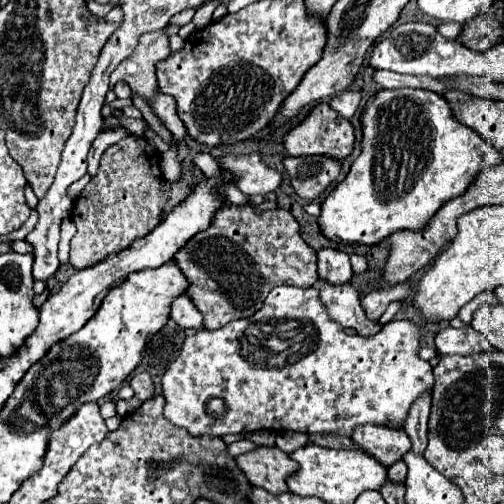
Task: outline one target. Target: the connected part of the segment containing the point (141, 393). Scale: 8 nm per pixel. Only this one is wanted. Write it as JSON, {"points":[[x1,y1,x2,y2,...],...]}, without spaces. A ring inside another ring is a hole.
{"points":[[148,372,134,374,134,376,132,376,132,380,130,380,130,386,134,388,134,392,136,392,136,398,140,398,142,402,154,396,154,384]]}

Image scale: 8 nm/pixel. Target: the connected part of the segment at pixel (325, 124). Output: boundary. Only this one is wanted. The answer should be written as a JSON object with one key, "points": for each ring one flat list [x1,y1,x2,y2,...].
{"points":[[318,104,302,124,298,124,294,130,290,130,284,136,284,148,288,156,330,156,334,160,344,160,354,146,354,128,350,120,340,118,336,110,332,110,328,104]]}

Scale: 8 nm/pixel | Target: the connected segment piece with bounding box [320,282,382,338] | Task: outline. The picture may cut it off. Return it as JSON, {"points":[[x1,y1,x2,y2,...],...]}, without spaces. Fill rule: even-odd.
{"points":[[320,282,320,298,324,306,330,312,330,318,340,322,344,328,356,330,358,336,374,336,380,332,382,326,368,322,362,306,360,306,360,296,358,292,350,286,328,286,328,282]]}

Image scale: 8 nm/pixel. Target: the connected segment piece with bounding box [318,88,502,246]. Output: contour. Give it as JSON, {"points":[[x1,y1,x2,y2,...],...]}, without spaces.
{"points":[[398,88,374,94,362,114,362,154,350,166,348,176,322,202,318,216,322,236,342,244,376,246,394,232,424,230,442,204,462,196,470,188,478,172,502,162,500,152,492,150,474,130,454,122,450,114,448,102,430,90]]}

